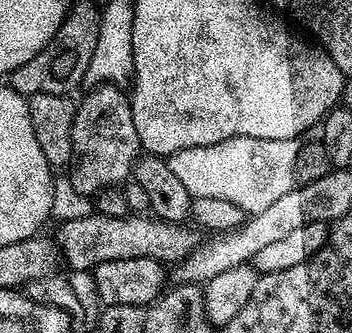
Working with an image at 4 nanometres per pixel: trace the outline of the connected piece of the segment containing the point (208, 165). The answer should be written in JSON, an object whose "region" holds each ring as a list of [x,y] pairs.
{"region":[[[229,138],[214,150],[196,155],[199,157],[191,164],[195,177],[189,180],[192,197],[226,198],[228,202],[237,202],[244,214],[265,210],[276,190],[278,194],[289,194],[289,190],[296,187],[299,145],[300,141],[296,138]]]}

